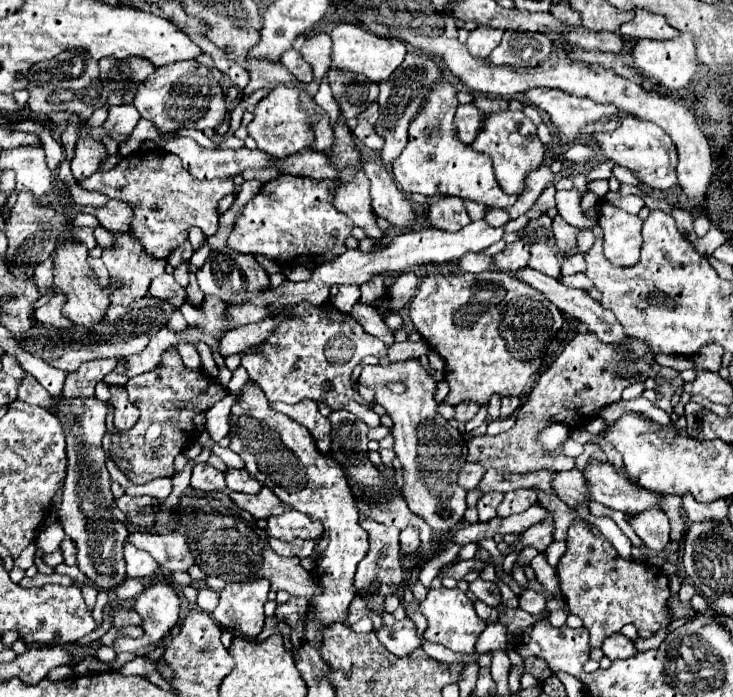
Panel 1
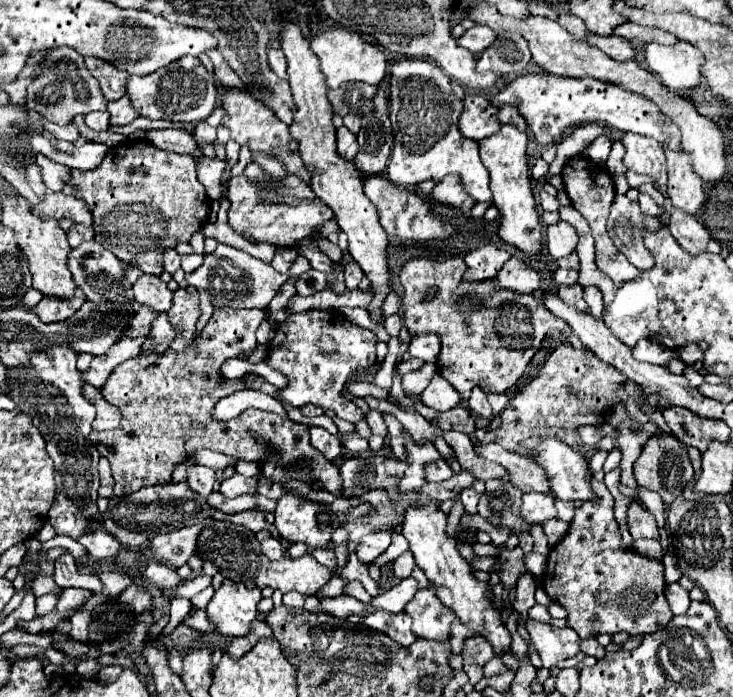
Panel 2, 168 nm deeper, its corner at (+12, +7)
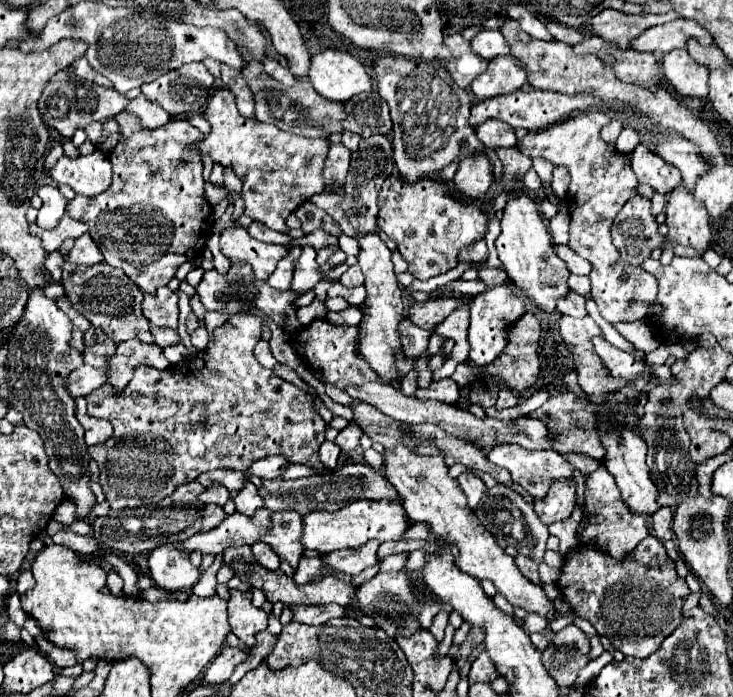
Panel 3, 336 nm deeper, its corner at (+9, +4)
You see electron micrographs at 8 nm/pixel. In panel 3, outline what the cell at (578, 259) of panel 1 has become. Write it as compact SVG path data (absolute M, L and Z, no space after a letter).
M569 292L565 298L561 298L557 302L557 312L565 314L565 316L573 316L573 318L583 318L583 316L587 316L585 298L581 294Z

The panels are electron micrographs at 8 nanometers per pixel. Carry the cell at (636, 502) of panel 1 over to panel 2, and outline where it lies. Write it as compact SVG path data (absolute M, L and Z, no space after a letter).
M554 437L530 439L522 443L528 449L536 449L540 463L550 479L552 493L562 501L596 501L596 493L590 485L588 461L582 453L560 443Z

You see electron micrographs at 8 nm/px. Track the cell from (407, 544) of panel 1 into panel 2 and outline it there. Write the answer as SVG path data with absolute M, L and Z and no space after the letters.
M386 529L386 531L378 531L378 533L362 537L362 541L356 549L358 559L364 563L372 563L378 555L382 555L388 549L388 545L392 543L392 533L394 533L394 529Z

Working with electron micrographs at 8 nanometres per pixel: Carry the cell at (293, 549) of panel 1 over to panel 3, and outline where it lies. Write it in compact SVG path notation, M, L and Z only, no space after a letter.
M259 542L259 544L255 544L253 548L251 548L251 552L253 552L253 558L255 558L255 562L259 564L259 566L263 566L265 570L279 570L279 558L275 556L275 552L267 546L267 544L263 544L263 542Z

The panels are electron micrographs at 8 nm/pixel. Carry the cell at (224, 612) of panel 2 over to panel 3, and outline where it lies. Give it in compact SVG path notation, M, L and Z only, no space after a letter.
M231 590L229 598L229 624L231 632L245 644L255 646L255 636L267 628L267 614L251 604L251 592Z

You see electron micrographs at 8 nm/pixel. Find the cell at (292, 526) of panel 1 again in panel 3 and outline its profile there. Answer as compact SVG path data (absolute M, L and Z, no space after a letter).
M355 500L337 512L311 512L305 518L303 530L303 544L307 550L317 550L321 554L329 554L341 548L359 548L369 540L389 542L389 540L403 540L403 534L409 530L409 518L401 506L401 500Z

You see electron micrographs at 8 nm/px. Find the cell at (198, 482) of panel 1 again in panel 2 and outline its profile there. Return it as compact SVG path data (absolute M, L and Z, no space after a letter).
M188 465L188 479L186 479L188 487L192 491L196 491L202 497L208 497L214 489L216 483L216 473L210 467L202 467L202 465Z

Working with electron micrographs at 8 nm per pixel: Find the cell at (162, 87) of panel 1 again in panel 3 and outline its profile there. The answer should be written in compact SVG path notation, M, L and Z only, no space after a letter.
M203 62L183 64L175 72L165 72L159 80L143 84L143 94L157 102L169 116L203 114L209 102L213 76Z

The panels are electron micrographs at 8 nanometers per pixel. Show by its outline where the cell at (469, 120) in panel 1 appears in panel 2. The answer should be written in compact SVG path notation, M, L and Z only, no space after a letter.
M466 95L458 129L464 137L474 141L490 137L500 129L496 113L498 109L492 109L492 105L488 105L488 99L484 99L482 95Z

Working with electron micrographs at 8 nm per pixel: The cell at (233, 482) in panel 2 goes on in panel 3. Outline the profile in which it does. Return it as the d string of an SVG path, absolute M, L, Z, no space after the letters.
M251 482L245 484L245 488L233 498L233 502L235 502L237 512L241 512L245 516L253 516L253 512L257 512L261 508L261 504L263 504L263 500L261 500L261 496L257 492L257 486L251 484Z

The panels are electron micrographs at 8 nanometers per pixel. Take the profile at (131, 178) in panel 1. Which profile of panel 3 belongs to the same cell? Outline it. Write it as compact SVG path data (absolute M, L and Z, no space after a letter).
M127 112L117 114L115 120L119 124L121 138L109 152L109 160L113 164L113 182L109 190L95 198L75 196L69 202L67 212L71 218L89 226L89 236L99 246L109 266L121 268L143 292L155 294L159 286L167 286L169 280L175 278L175 272L183 262L191 262L199 256L199 252L205 248L211 236L213 210L203 194L203 164L197 156L187 164L179 162L179 156L185 150L185 146L189 142L201 140L201 132L193 128L187 120L179 118L171 118L169 124L155 130L143 128L139 124L139 118Z

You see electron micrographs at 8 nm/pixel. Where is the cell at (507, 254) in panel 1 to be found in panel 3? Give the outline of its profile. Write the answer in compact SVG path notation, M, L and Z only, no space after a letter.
M443 298L443 300L431 300L425 304L413 302L409 306L409 320L423 328L433 332L437 328L437 324L441 324L459 304L467 304L469 298Z

